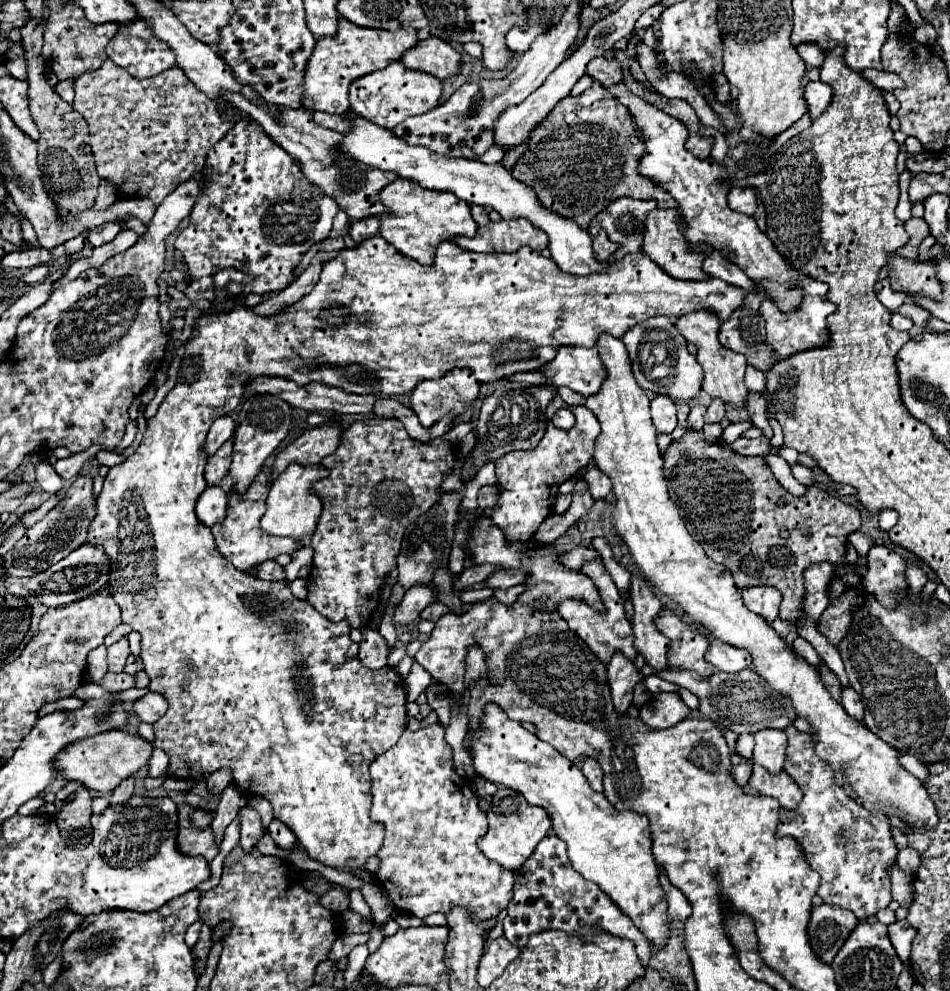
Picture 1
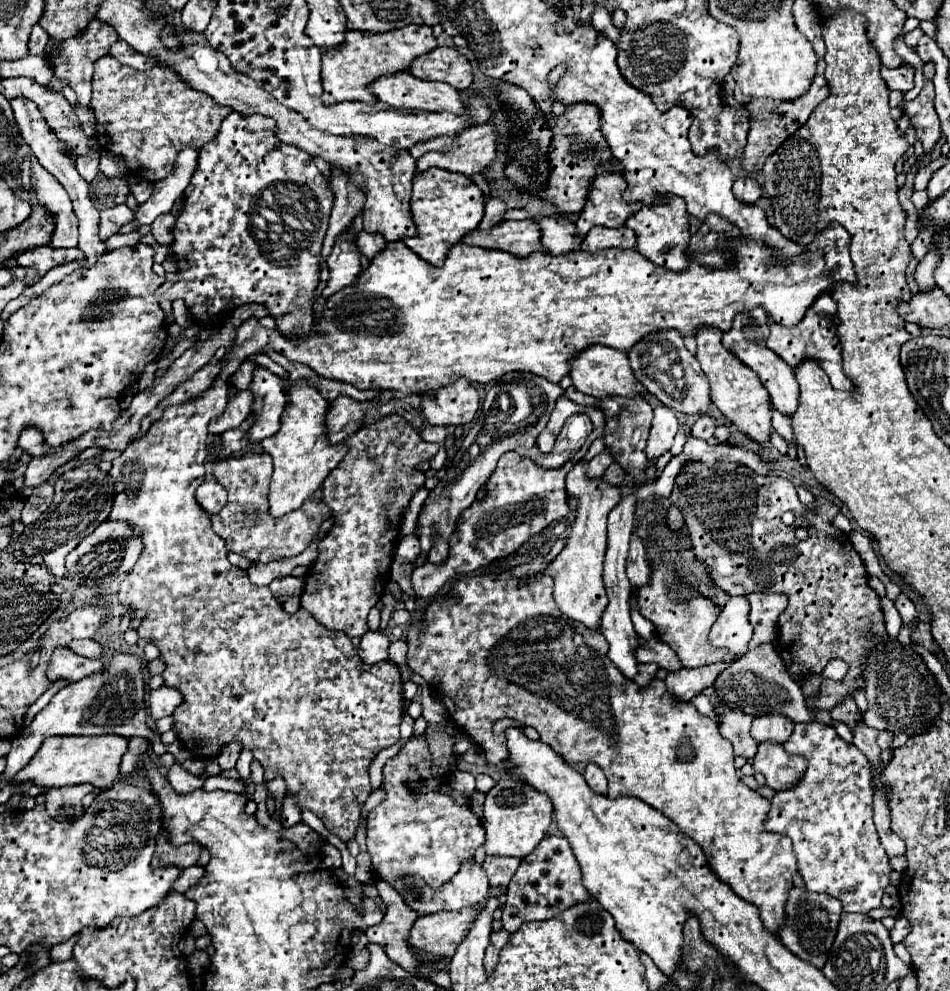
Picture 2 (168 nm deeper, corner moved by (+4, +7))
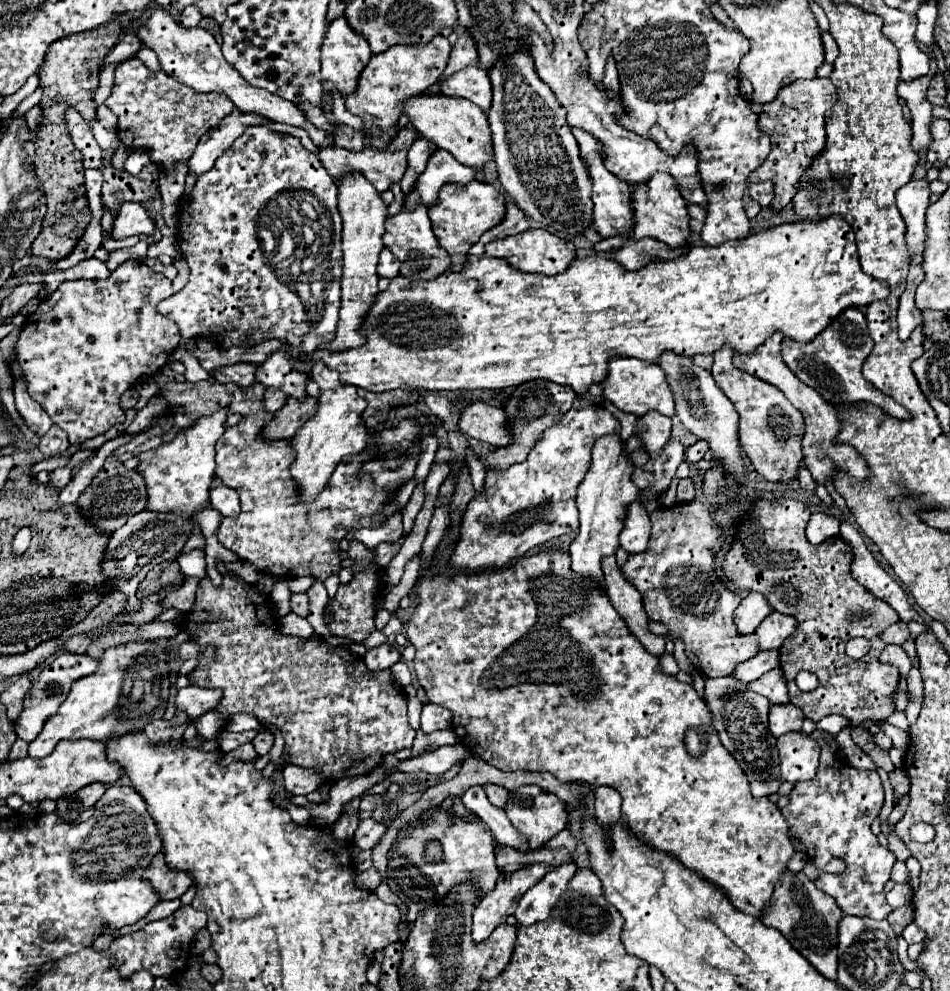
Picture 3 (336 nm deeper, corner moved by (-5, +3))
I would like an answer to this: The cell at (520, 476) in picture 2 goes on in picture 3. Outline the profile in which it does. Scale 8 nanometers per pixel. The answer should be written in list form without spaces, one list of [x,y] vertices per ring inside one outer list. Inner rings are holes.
[[[578,396],[572,408],[546,430],[542,442],[534,446],[528,458],[520,464],[512,464],[508,470],[488,470],[484,490],[472,498],[466,508],[462,522],[462,540],[456,546],[456,552],[450,560],[456,568],[502,568],[512,560],[524,556],[530,548],[540,546],[562,534],[570,534],[578,528],[578,508],[576,508],[576,490],[590,470],[590,450],[594,442],[610,432],[620,430],[620,422],[602,406],[588,398]]]

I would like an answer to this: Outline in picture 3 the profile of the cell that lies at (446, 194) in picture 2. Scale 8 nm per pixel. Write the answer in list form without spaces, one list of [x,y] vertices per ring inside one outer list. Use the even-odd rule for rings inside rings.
[[[468,182],[468,184],[446,184],[440,190],[440,204],[428,208],[428,216],[432,220],[432,230],[440,242],[440,246],[450,254],[452,266],[450,270],[460,272],[468,250],[480,240],[480,236],[498,226],[506,216],[506,198],[502,192],[498,192],[492,184],[484,182]]]

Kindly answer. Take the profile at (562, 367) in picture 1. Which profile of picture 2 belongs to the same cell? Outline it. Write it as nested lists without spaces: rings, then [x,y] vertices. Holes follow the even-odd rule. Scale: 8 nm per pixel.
[[[587,346],[583,348],[579,354],[575,354],[573,358],[569,358],[569,376],[573,380],[573,386],[589,396],[595,398],[605,398],[605,396],[643,396],[647,394],[645,388],[635,380],[633,370],[629,366],[629,358],[627,352],[621,350],[613,350],[609,346]]]

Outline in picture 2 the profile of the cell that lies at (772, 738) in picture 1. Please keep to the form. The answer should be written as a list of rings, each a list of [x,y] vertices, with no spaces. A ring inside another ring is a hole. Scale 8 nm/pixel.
[[[761,716],[761,718],[755,718],[753,720],[753,726],[751,726],[751,736],[757,744],[761,742],[777,742],[777,744],[783,744],[789,734],[793,730],[793,722],[785,716]]]

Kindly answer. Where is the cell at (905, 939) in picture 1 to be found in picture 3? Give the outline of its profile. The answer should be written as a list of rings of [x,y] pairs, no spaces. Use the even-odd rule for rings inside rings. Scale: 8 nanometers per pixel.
[[[908,924],[908,926],[904,928],[902,936],[904,936],[904,940],[906,940],[908,944],[916,944],[916,942],[922,942],[922,940],[926,938],[926,934],[924,934],[916,924]]]

